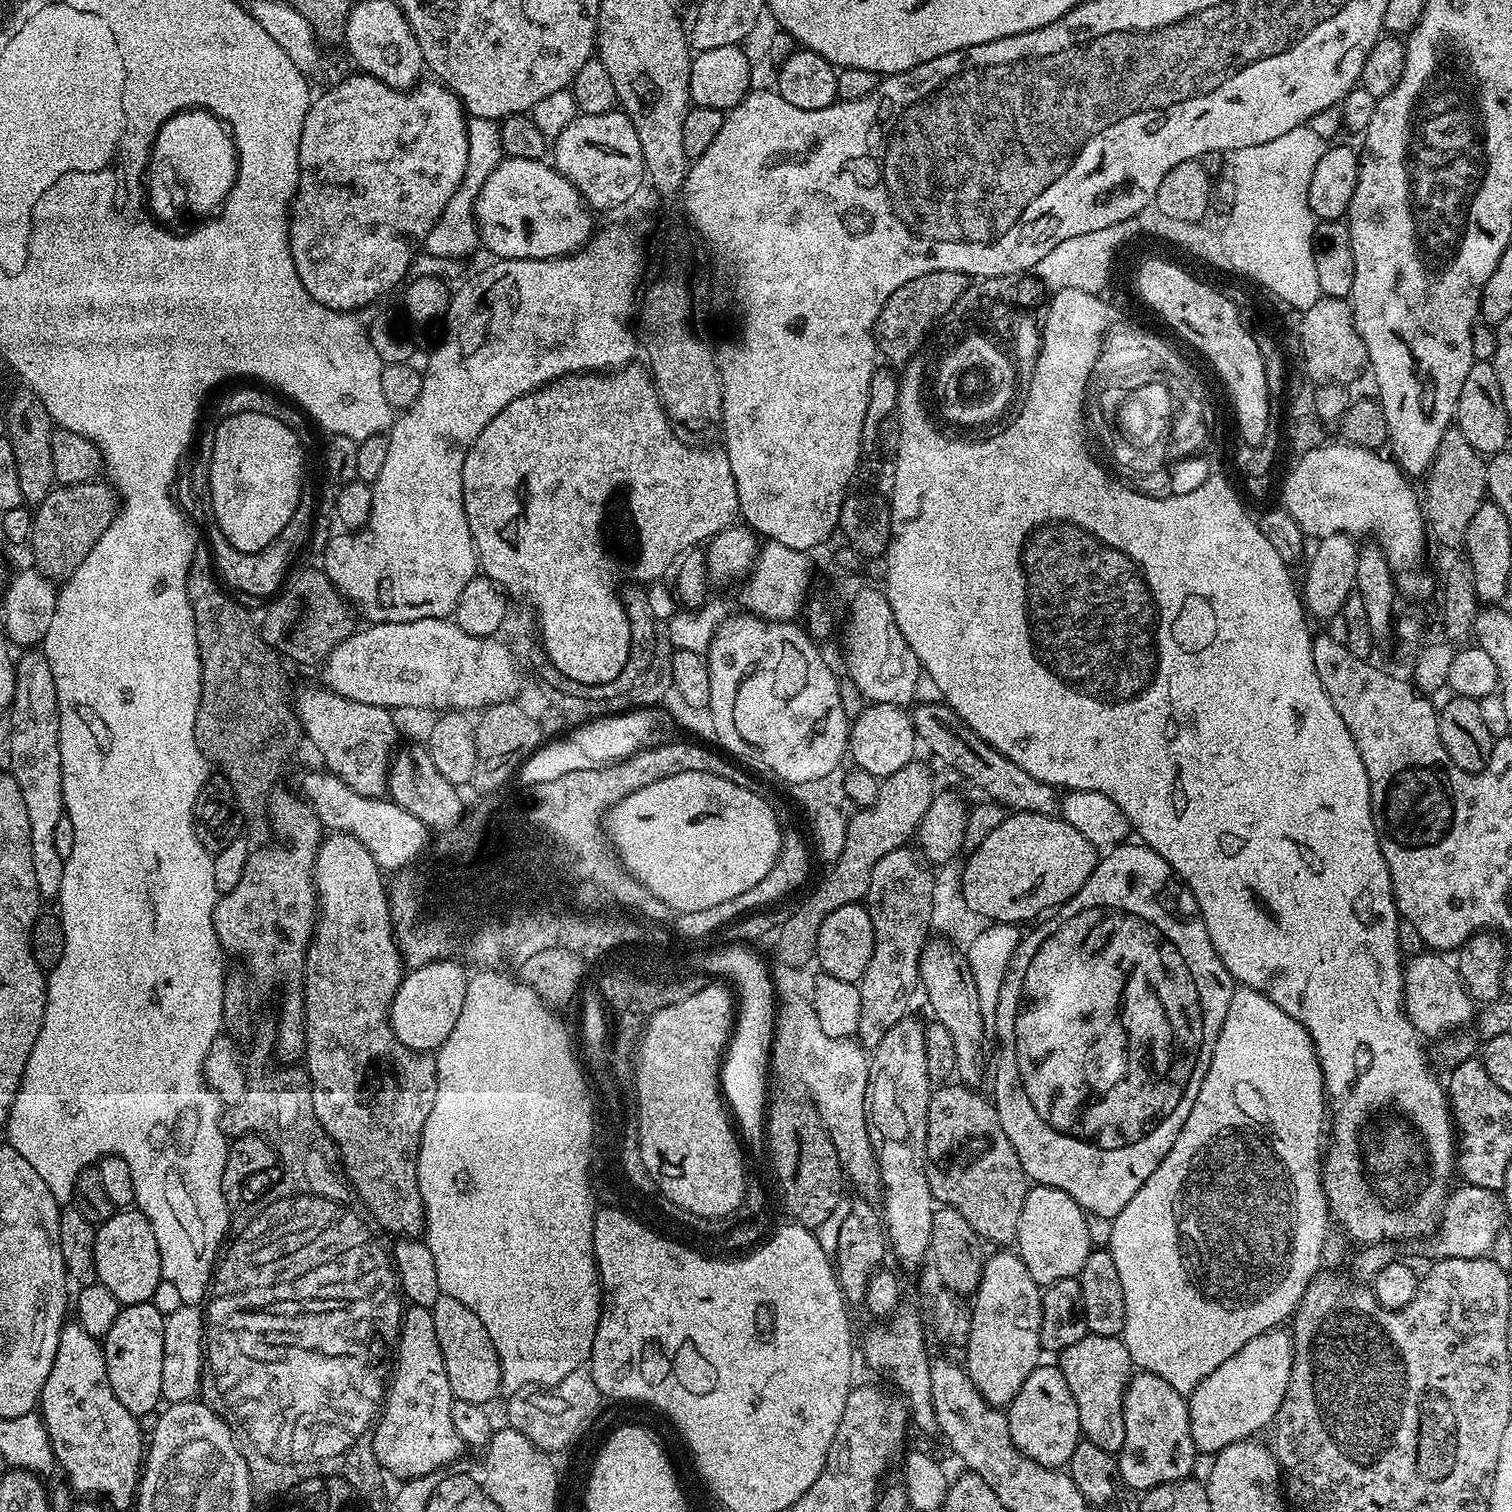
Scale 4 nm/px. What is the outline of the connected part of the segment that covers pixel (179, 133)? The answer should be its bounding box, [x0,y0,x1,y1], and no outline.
[146,116,232,226]

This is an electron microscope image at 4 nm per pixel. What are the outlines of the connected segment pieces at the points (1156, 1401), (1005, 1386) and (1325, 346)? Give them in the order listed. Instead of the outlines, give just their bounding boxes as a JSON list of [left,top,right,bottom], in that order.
[[1118,1371,1198,1494],[966,1250,1042,1409],[1304,296,1369,385]]

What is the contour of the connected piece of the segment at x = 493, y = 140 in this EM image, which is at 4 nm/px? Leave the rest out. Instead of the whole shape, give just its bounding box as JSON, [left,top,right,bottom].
[422,117,505,260]

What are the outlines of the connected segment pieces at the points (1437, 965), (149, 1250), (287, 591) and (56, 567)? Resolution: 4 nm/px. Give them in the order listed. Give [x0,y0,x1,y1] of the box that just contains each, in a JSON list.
[[1404,951,1474,1038],[94,1207,162,1306],[258,567,358,665],[30,482,118,582]]

